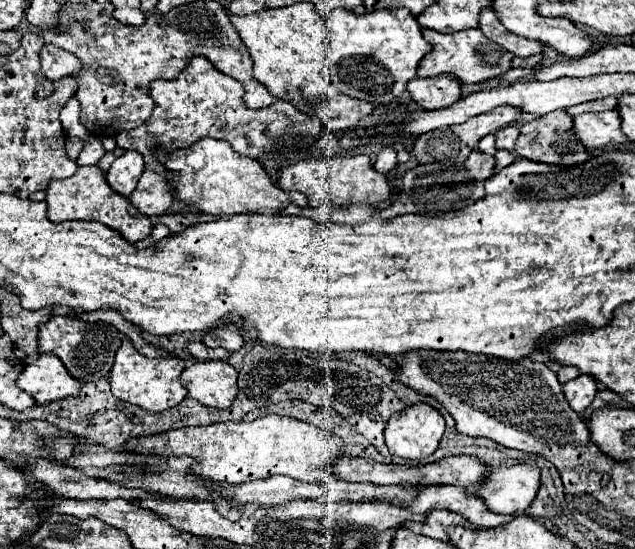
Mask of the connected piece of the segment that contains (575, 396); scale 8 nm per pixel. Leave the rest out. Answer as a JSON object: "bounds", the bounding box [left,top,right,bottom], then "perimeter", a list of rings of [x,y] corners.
{"bounds":[563,375,597,413],"perimeter":[[[579,375],[577,379],[563,385],[563,393],[565,393],[571,409],[577,413],[583,413],[593,403],[595,393],[597,393],[597,385],[595,385],[593,377]]]}

